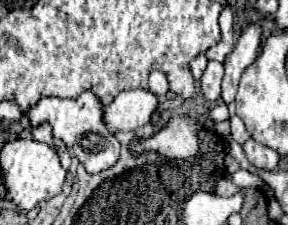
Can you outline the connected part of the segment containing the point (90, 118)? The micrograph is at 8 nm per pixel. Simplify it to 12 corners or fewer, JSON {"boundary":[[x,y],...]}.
{"boundary":[[93,92],[41,98],[31,126],[49,122],[89,174],[119,160],[119,140]]}

